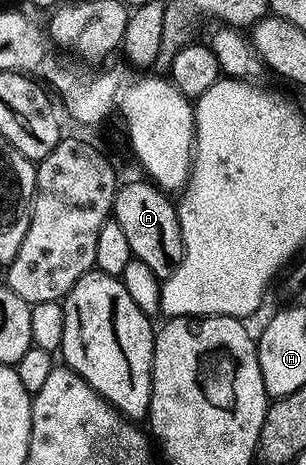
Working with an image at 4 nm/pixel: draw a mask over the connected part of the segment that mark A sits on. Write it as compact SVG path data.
M148 179L133 180L130 184L122 183L113 199L112 219L123 226L123 234L131 246L134 257L144 262L158 280L164 281L183 262L183 234L179 226L176 203L156 184Z

